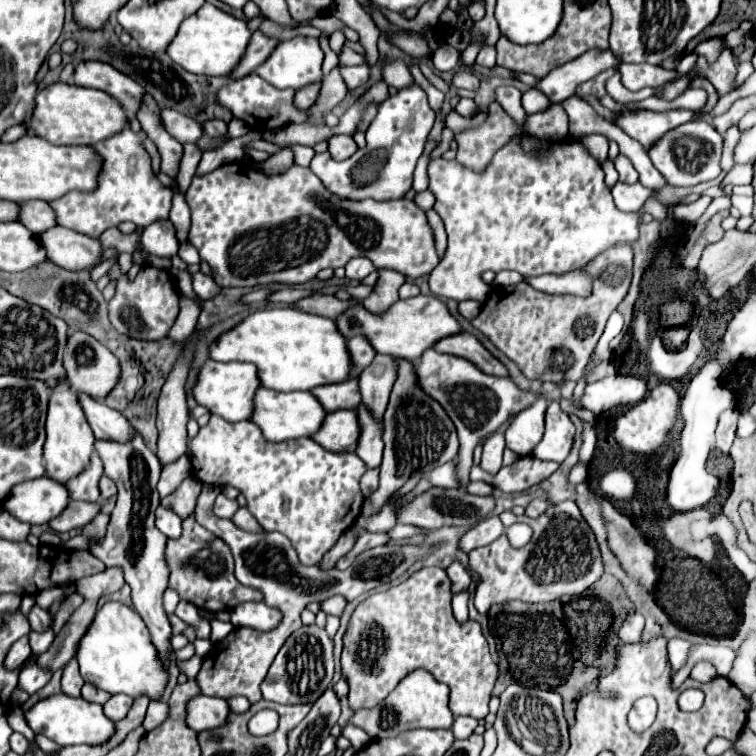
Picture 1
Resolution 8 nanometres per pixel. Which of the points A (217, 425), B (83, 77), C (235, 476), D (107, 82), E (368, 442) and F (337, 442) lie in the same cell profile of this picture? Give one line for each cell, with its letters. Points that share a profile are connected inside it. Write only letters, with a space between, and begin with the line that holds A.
A C
B D
E
F

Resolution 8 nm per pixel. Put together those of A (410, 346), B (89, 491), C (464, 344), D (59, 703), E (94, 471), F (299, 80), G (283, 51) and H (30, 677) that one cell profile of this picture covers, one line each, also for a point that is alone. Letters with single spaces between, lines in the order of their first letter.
A
B E
C
D
F G
H

